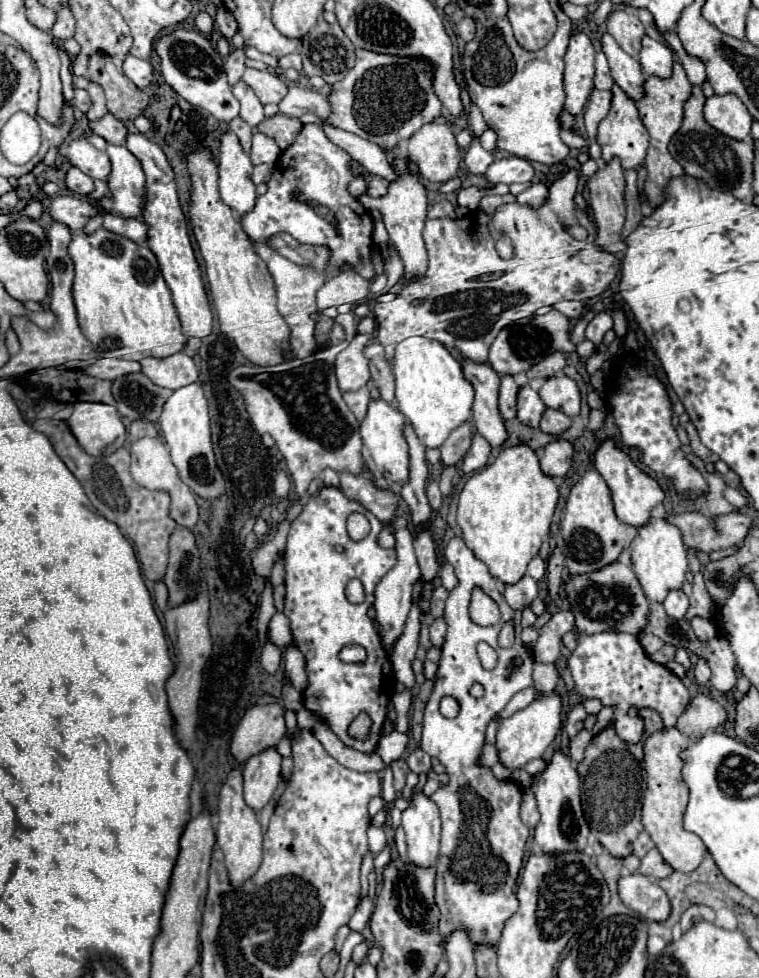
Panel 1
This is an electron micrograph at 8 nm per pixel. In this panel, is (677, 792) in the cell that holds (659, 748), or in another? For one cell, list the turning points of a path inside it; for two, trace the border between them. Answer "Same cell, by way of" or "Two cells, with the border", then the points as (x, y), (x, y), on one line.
Same cell, by way of (665, 771)

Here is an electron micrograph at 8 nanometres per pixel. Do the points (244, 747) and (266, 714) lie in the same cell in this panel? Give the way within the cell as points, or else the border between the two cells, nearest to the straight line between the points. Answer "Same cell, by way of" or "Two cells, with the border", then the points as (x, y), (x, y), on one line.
Same cell, by way of (255, 730)

